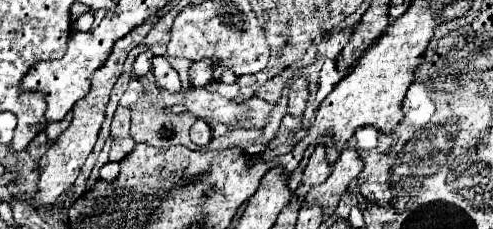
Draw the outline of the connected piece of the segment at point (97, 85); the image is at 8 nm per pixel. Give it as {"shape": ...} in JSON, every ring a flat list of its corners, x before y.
{"shape":[[151,19,149,23,145,23,145,27,137,27,137,31,131,31,125,39,119,39,113,47,113,53,109,55,105,67,101,67,101,71,97,71,97,75,93,75,93,91,89,91,89,95,85,99,81,99,81,103,77,103,77,107,73,107,73,121,67,127,67,131,63,131,63,135,49,147,49,151,41,157,39,161,39,171,41,171,41,179,39,179,39,191,35,195,35,201,39,203,55,203,55,199,65,193,77,179,87,155,93,151,99,129,105,121,105,109,109,103,109,95,111,89,115,85,115,81,119,79,119,75,123,73,123,63,129,55,129,51,133,47,137,47,149,33,149,29,157,23,157,19]]}

